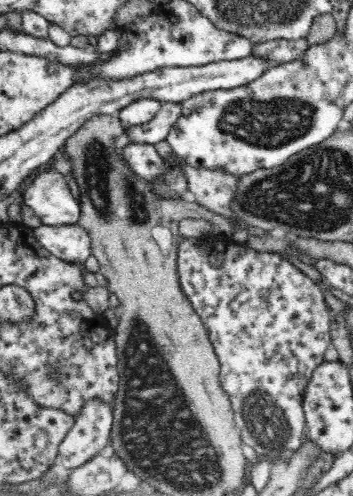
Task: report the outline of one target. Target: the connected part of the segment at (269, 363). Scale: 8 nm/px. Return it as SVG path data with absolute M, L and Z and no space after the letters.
M181 238L177 270L181 290L191 302L191 308L201 316L209 342L219 356L219 384L233 404L235 424L241 430L243 446L251 448L259 460L287 458L297 452L303 446L303 430L307 424L303 412L305 388L313 378L313 372L325 362L325 350L333 346L333 312L325 300L327 292L281 256L249 250L233 240L217 240L217 244L201 242L201 246L195 248L189 238Z

